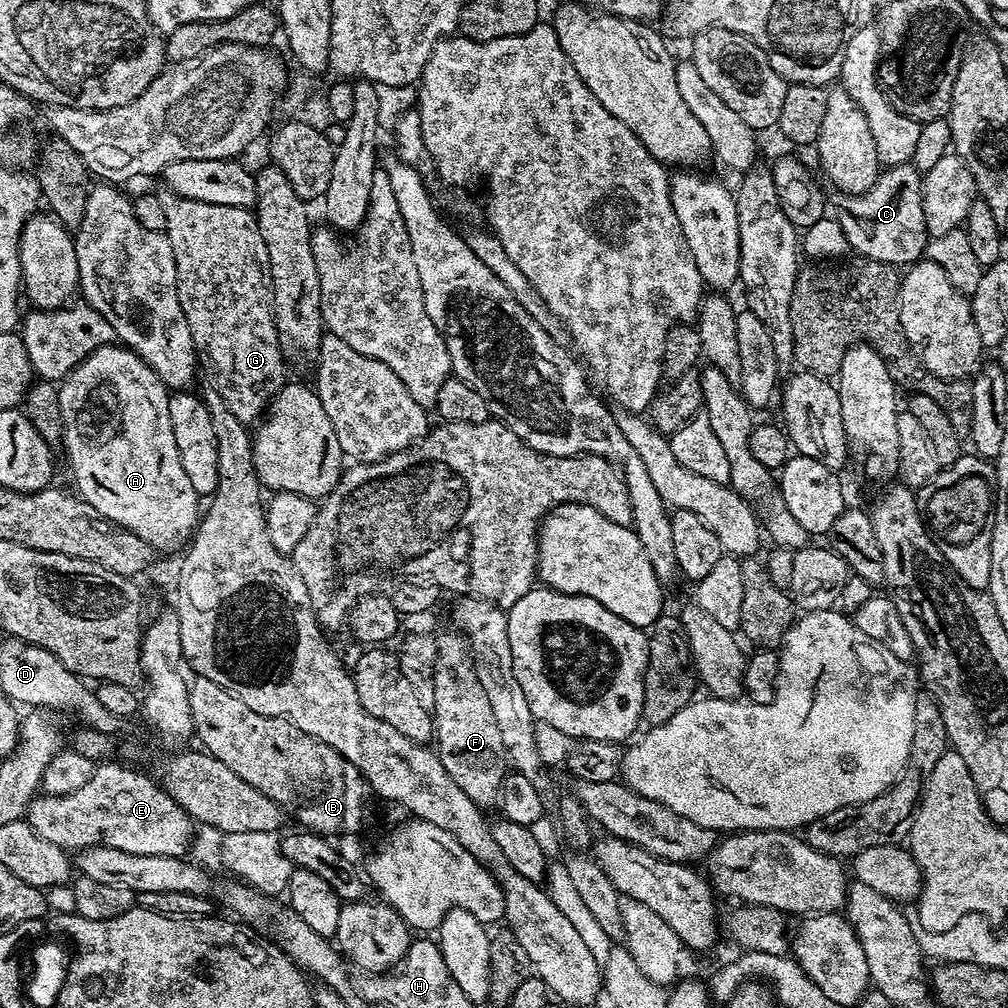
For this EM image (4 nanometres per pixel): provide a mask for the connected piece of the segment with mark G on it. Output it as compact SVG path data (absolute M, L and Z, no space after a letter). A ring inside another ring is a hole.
M169 188L159 189L156 195L166 217L164 233L174 255L179 305L186 316L197 353L205 355L212 368L213 391L219 394L239 421L255 423L263 417L268 403L286 380L286 358L278 338L273 310L269 255L255 213L242 207L218 206L217 203L182 198Z

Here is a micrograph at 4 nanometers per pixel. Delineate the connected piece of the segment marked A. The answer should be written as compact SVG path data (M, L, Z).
M119 343L104 344L98 350L94 350L85 360L82 360L74 371L69 372L59 385L60 393L60 417L62 418L62 449L68 455L68 464L72 467L72 476L76 479L75 491L81 500L86 501L100 516L106 517L120 528L130 530L142 538L142 542L149 544L157 553L172 552L175 548L183 549L189 543L194 529L202 515L202 500L197 496L194 486L190 486L190 478L186 478L186 466L182 466L182 458L178 454L178 446L174 442L174 426L170 426L170 399L169 389L154 374L154 370L144 359L125 348Z

